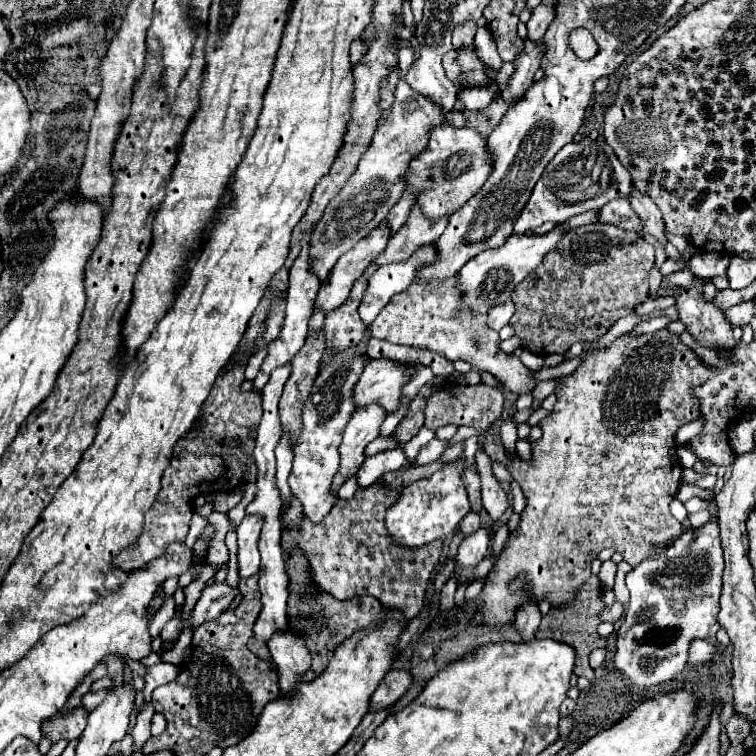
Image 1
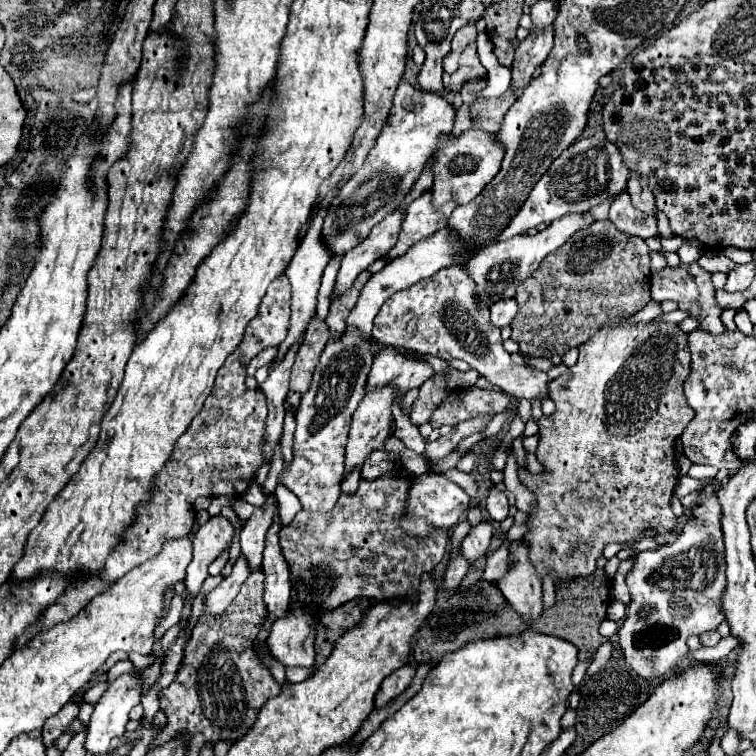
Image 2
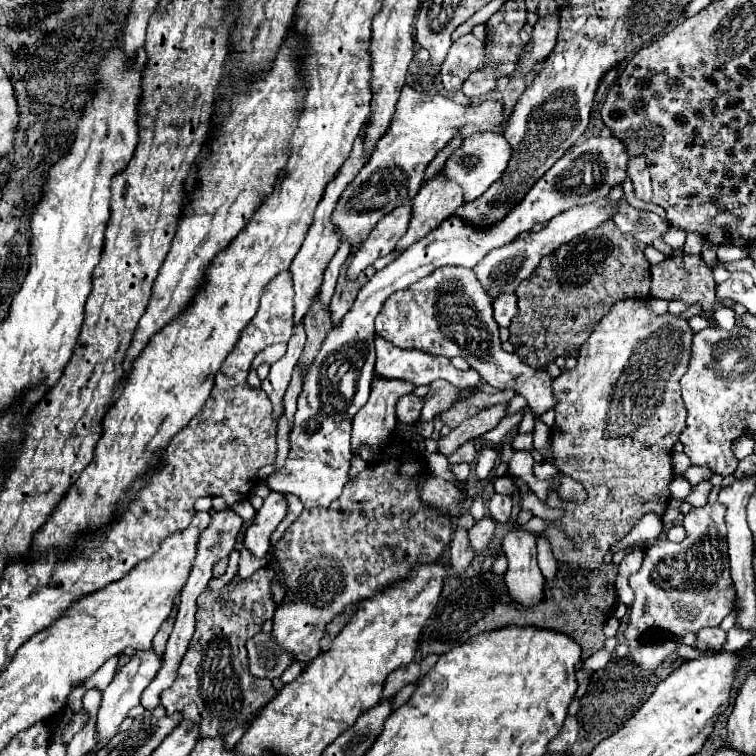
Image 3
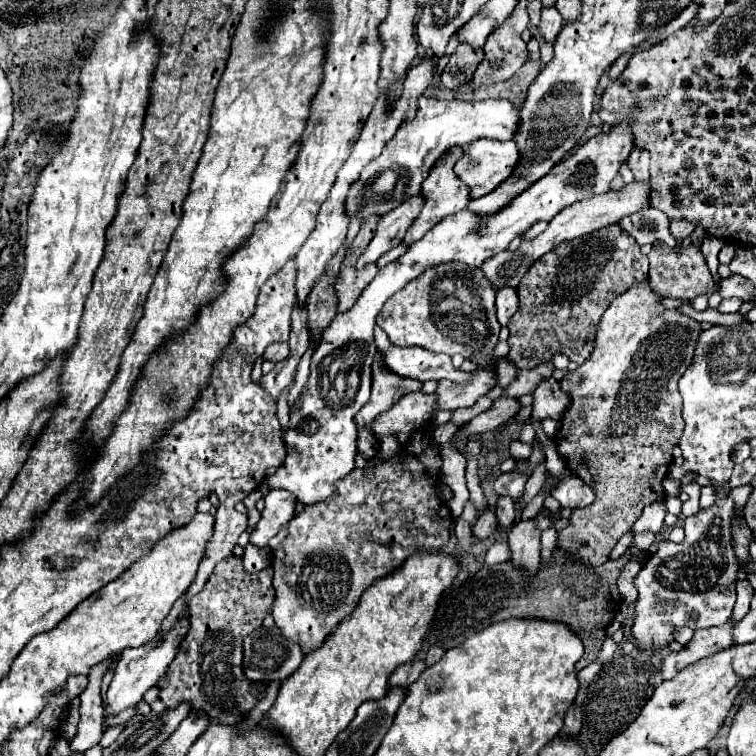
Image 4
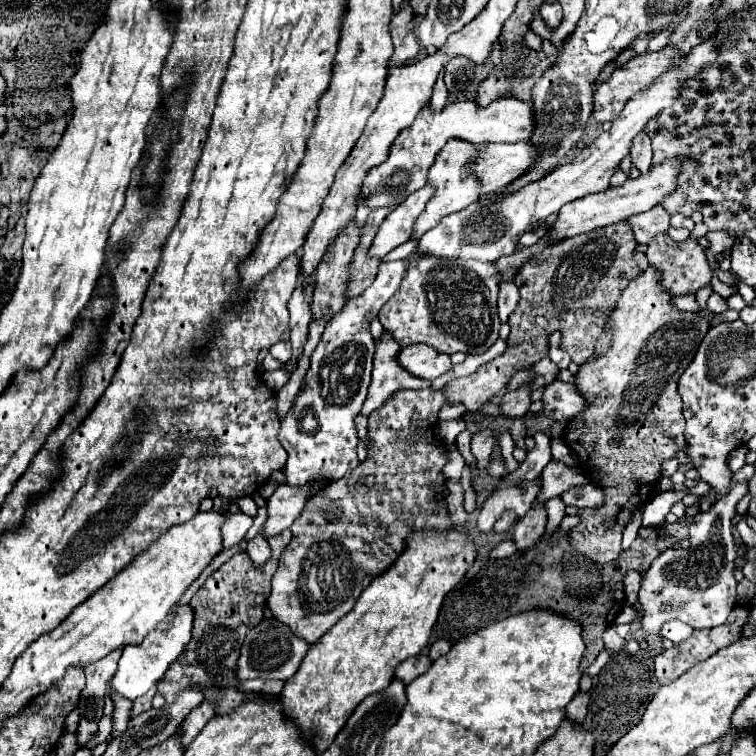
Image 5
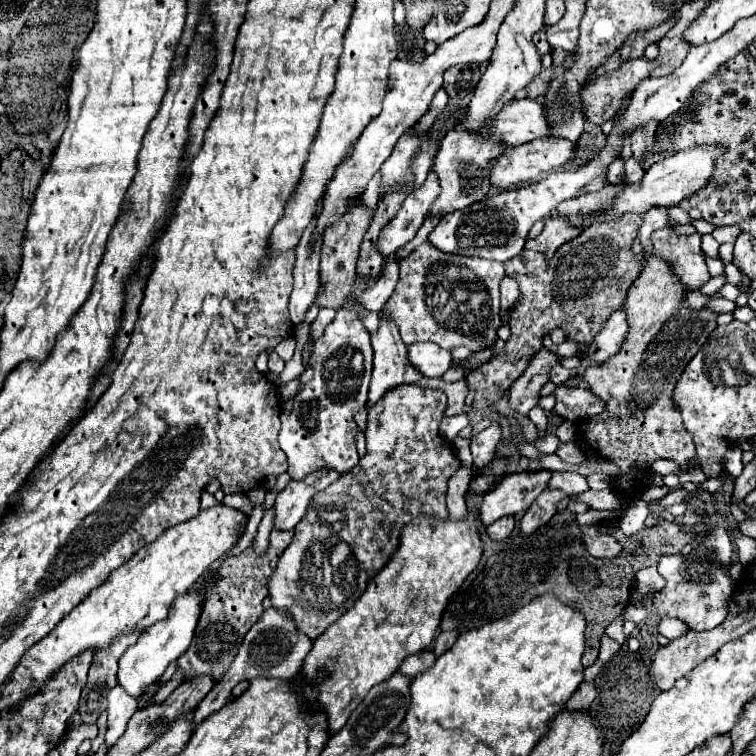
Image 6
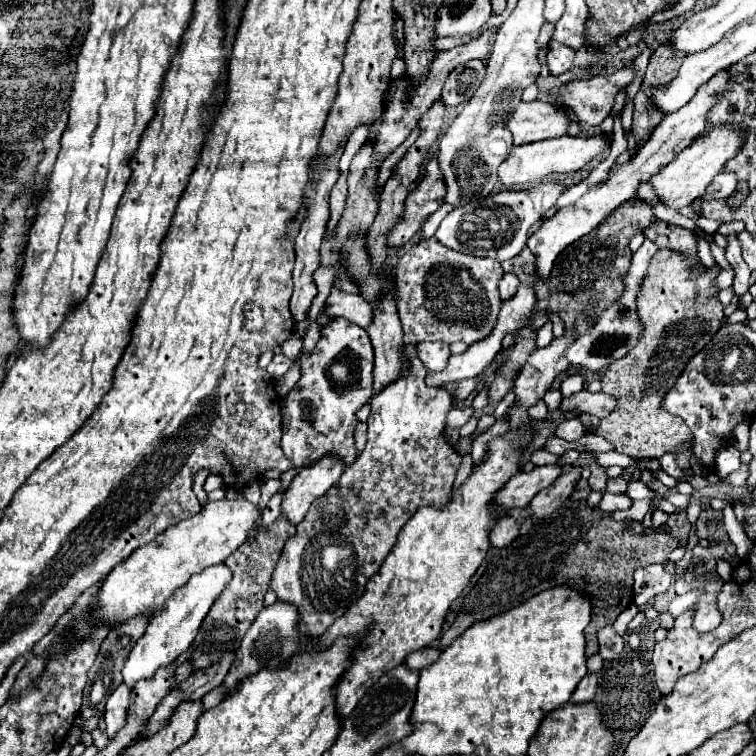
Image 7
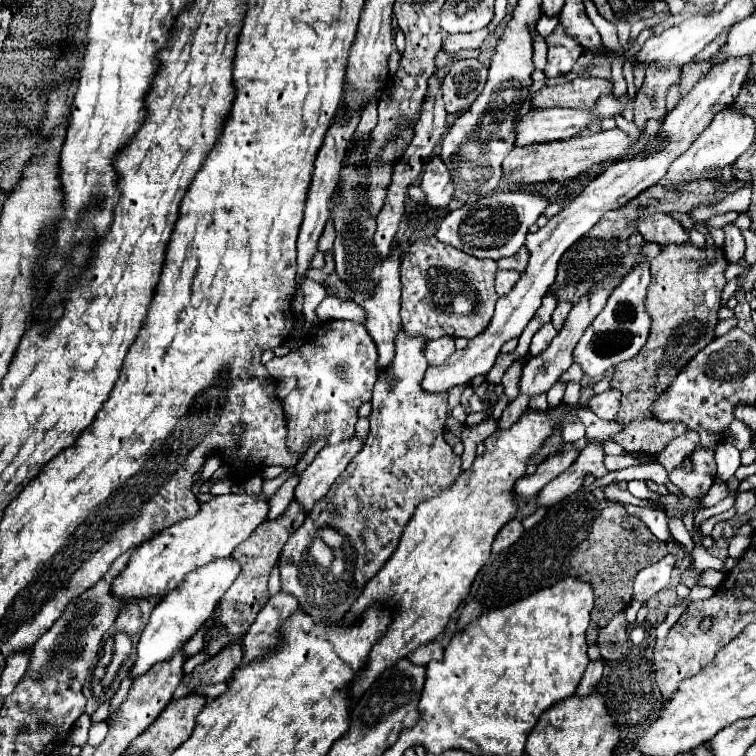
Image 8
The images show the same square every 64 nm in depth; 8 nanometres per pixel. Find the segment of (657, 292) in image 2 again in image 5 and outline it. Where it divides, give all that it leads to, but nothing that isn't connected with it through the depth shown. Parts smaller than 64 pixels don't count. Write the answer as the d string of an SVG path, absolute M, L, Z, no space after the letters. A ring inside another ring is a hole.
M656 234L656 238L652 238L652 242L648 246L646 258L650 260L652 266L656 266L656 270L662 270L660 274L662 274L664 288L668 288L674 296L698 292L702 286L708 286L712 280L712 270L706 260L704 248L698 244L696 238L688 238L684 242L674 242L668 234Z

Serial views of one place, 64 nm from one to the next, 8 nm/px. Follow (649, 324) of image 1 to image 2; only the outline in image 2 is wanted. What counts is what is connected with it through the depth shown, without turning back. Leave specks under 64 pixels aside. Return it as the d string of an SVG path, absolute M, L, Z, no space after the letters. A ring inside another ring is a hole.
M676 310L676 312L670 312L670 314L662 314L658 316L654 322L670 322L670 324L678 324L682 322L684 318L688 318L690 312L684 312L684 310Z

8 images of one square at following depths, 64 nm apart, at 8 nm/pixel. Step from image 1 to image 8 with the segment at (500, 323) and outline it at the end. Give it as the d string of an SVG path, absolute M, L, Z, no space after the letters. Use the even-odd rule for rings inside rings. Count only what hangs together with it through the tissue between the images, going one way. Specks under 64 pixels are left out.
M498 270L496 272L496 292L500 294L508 294L508 290L512 290L512 286L516 284L516 278L520 278L520 274L516 270Z

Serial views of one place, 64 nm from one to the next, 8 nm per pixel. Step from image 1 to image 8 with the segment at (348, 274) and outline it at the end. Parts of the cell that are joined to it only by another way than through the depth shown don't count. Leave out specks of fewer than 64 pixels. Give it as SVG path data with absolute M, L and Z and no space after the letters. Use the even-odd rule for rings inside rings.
M440 156L430 158L430 162L424 168L424 178L420 188L426 192L426 202L424 206L430 208L444 208L448 206L448 202L454 196L454 186L452 186L452 178L448 168L444 166Z

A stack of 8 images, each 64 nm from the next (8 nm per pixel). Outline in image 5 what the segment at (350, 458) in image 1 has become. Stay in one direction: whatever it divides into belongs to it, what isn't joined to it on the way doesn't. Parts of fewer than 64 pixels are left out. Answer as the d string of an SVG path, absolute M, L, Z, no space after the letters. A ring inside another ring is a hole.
M382 334L380 340L376 340L376 354L374 354L374 370L372 370L372 384L368 388L368 398L364 402L362 414L368 416L372 414L372 410L376 410L376 406L380 406L380 402L386 402L388 394L394 394L396 390L406 390L406 388L430 388L432 382L416 378L414 374L410 374L408 370L404 370L398 364L398 354L400 354L402 346L392 338L392 334Z

